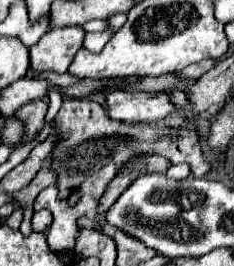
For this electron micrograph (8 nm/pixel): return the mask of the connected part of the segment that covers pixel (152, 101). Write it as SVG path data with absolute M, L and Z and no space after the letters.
M112 90L106 94L106 100L110 118L122 122L158 122L176 110L170 100L170 92Z

